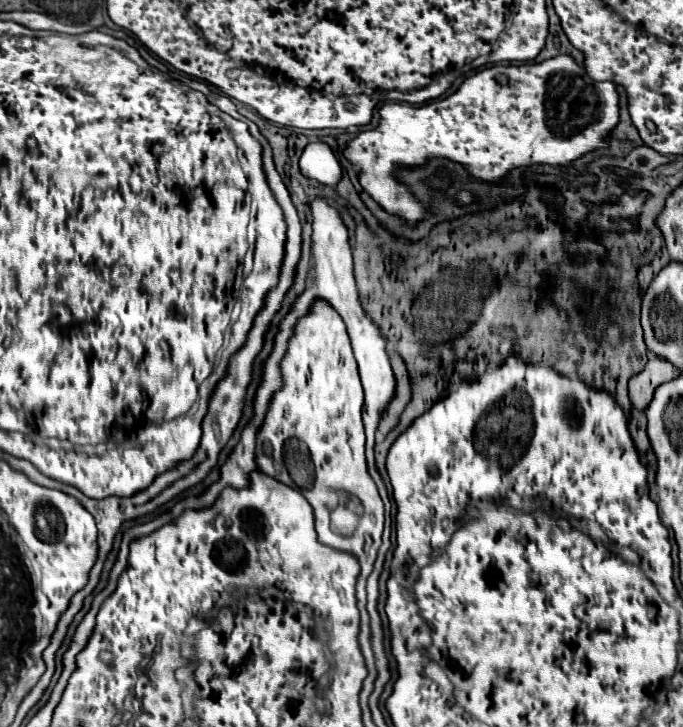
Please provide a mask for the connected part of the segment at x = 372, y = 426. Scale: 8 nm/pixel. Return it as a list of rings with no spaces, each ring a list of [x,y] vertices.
[[[316,199],[316,201],[312,201],[312,215],[314,215],[314,233],[312,233],[314,243],[312,243],[312,265],[310,265],[310,269],[312,269],[312,301],[316,297],[328,301],[336,309],[336,313],[340,313],[340,317],[344,319],[344,325],[348,325],[352,351],[358,361],[360,381],[364,387],[366,413],[362,415],[362,421],[364,421],[364,431],[366,431],[368,473],[374,479],[384,505],[390,507],[386,487],[374,465],[374,433],[376,433],[376,427],[380,421],[380,413],[394,399],[394,385],[396,385],[394,373],[392,373],[392,367],[390,367],[390,361],[386,355],[386,341],[380,335],[380,329],[372,323],[372,319],[366,317],[366,313],[360,305],[356,283],[354,283],[354,273],[352,273],[352,249],[350,249],[350,241],[348,241],[348,229],[340,221],[338,211],[334,207],[330,207],[324,199]]]

